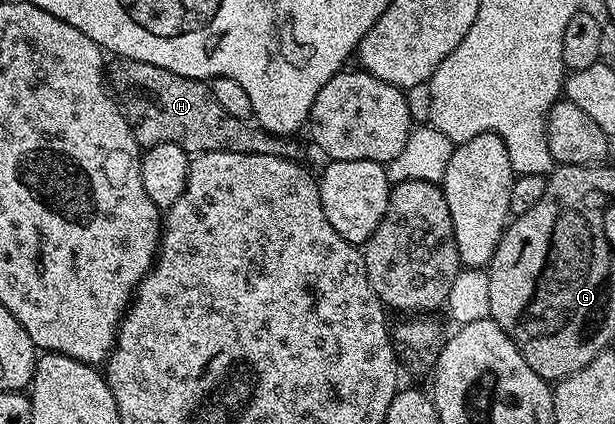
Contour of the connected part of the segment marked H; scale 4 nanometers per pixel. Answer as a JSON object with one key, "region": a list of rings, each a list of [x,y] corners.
{"region":[[[117,59],[108,66],[107,85],[112,96],[123,106],[125,118],[133,128],[138,146],[175,143],[182,145],[190,155],[262,153],[290,159],[298,156],[297,145],[288,136],[266,133],[256,124],[235,119],[235,115],[227,115],[227,111],[219,107],[208,84],[196,77],[175,75],[151,63]]]}

